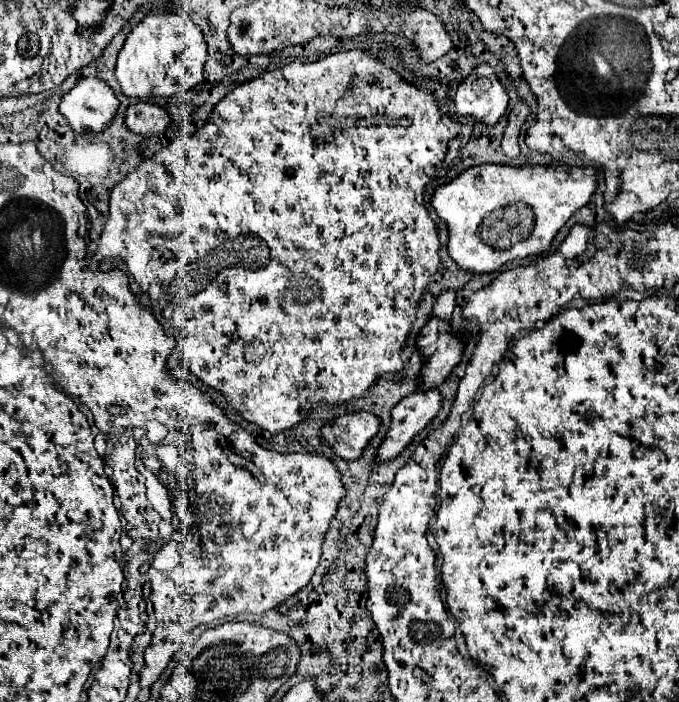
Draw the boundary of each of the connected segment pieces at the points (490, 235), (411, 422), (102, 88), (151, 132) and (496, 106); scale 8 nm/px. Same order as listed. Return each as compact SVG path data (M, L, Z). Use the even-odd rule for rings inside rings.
M480 164L436 188L432 206L448 226L448 254L462 270L488 274L508 260L542 254L556 232L596 190L596 170L588 166L506 166Z
M436 390L430 392L414 392L398 402L392 408L392 422L390 430L384 436L382 444L376 450L374 462L390 462L394 460L410 442L412 438L426 428L426 424L438 414L442 406L442 396Z
M82 78L60 102L60 112L74 132L102 132L116 116L118 98L100 78Z
M138 102L126 110L126 126L142 136L160 136L166 132L170 122L168 112L150 102Z
M480 64L464 78L454 94L454 108L460 116L470 116L476 122L492 128L506 112L508 94L498 82L490 64Z

